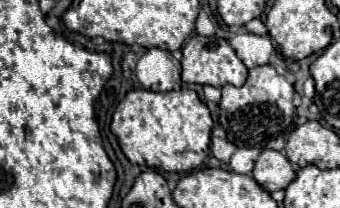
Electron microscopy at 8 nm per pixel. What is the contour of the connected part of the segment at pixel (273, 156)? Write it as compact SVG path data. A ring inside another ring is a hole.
M264 150L256 160L252 176L264 190L276 192L284 190L296 178L296 172L292 170L290 160L282 152Z

